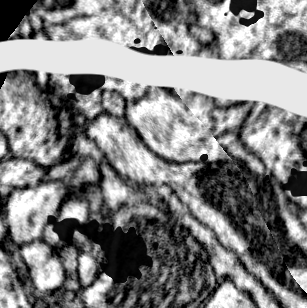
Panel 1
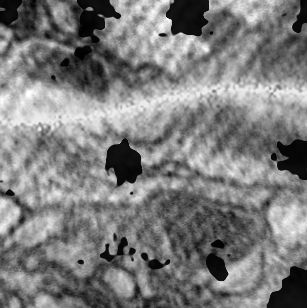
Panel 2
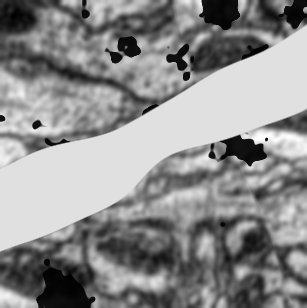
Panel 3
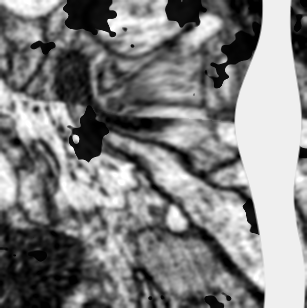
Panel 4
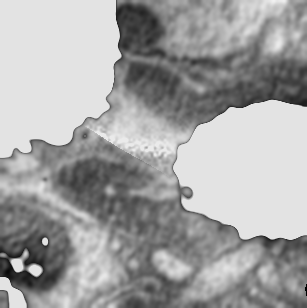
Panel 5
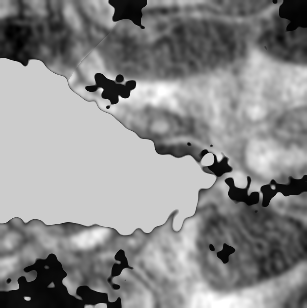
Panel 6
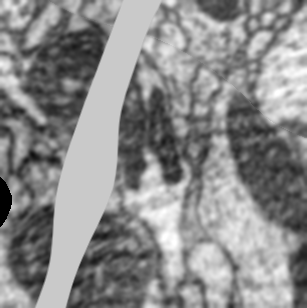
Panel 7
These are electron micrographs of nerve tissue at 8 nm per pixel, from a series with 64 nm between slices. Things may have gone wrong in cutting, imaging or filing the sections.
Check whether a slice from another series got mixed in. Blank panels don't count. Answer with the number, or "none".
4

